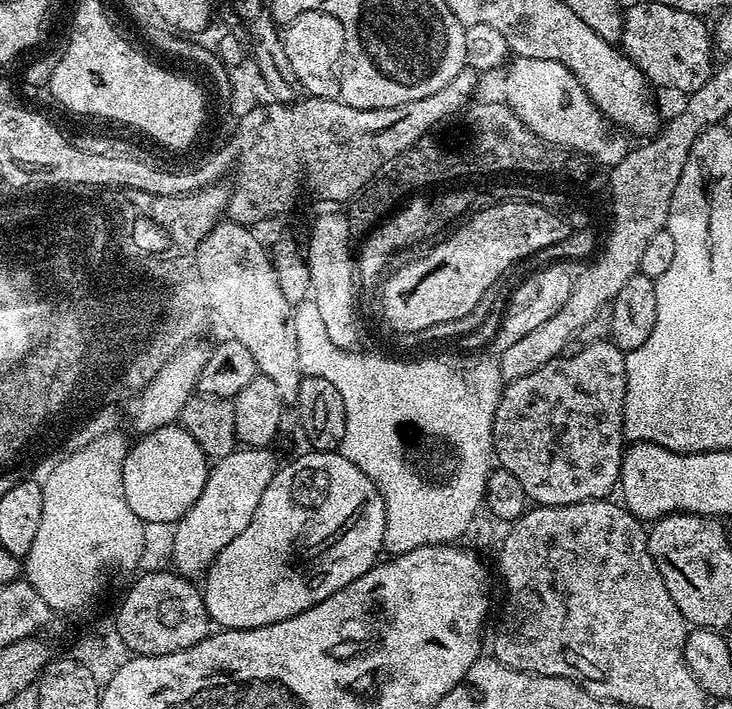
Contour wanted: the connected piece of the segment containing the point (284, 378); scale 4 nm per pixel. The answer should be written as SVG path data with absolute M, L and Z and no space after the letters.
M231 220L215 224L205 235L205 244L196 248L196 254L191 257L194 264L192 290L193 295L208 299L207 307L216 317L219 326L224 331L226 341L241 342L242 346L253 355L257 371L264 375L278 389L281 403L294 403L300 394L300 382L304 380L301 364L298 362L297 334L294 327L294 308L284 300L276 278L275 268L271 266L271 257L261 242L251 233L247 225Z

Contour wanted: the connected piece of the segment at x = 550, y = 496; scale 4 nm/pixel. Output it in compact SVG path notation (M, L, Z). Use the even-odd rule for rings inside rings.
M605 339L583 345L576 351L562 354L538 370L509 381L493 409L493 451L497 463L521 483L529 501L541 507L605 499L620 477L624 449L625 353Z

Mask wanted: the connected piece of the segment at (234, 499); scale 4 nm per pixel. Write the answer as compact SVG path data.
M240 446L236 451L219 457L209 467L202 494L198 494L194 506L190 506L174 525L170 564L179 575L203 577L218 553L230 546L230 542L234 542L234 538L238 538L246 526L250 526L254 510L258 510L260 495L272 480L273 469L268 468L264 455L265 449Z

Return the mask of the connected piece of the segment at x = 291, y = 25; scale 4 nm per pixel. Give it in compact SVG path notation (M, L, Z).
M299 12L287 21L283 28L284 37L280 40L281 46L284 47L282 60L291 79L300 88L304 87L308 96L321 96L326 100L339 97L340 64L344 60L342 24L325 12Z

